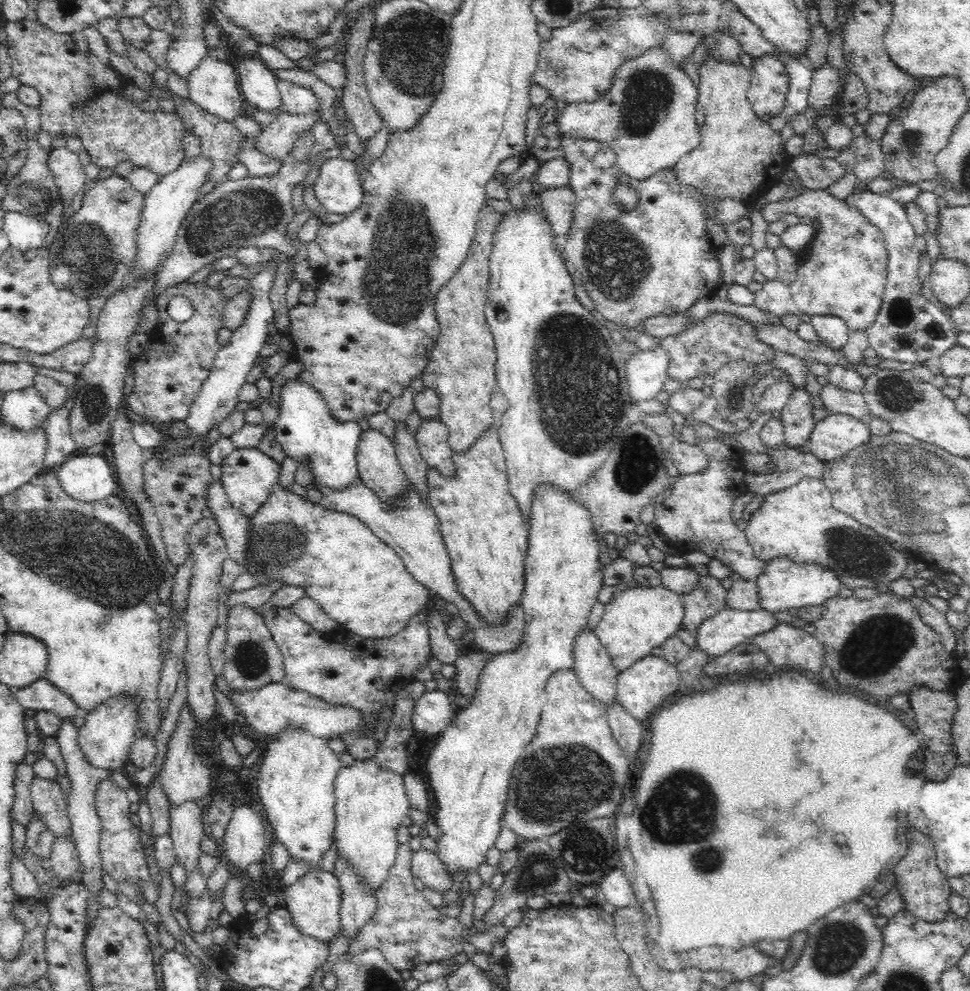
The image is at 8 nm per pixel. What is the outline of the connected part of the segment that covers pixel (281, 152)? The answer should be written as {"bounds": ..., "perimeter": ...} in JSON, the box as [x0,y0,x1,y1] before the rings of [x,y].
{"bounds":[255,112,320,165],"perimeter":[[[320,112],[307,115],[281,113],[256,137],[255,150],[282,165],[292,159],[291,153],[298,134],[311,130],[319,119]]]}

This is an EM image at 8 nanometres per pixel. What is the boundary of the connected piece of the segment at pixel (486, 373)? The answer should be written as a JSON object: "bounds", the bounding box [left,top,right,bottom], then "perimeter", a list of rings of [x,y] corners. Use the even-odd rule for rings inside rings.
{"bounds":[421,206,504,453],"perimeter":[[[483,206],[478,214],[475,237],[467,252],[466,258],[459,265],[455,276],[447,282],[446,286],[438,292],[435,300],[435,317],[440,323],[441,331],[435,341],[430,360],[426,370],[421,374],[425,388],[433,389],[440,399],[441,413],[439,420],[446,426],[449,434],[449,445],[454,453],[465,453],[482,436],[488,428],[494,426],[498,430],[498,422],[489,405],[492,391],[497,386],[495,364],[497,354],[495,340],[485,319],[485,304],[487,303],[487,289],[489,286],[489,258],[491,255],[494,232],[498,224],[504,219],[503,214],[498,214],[491,207]]]}

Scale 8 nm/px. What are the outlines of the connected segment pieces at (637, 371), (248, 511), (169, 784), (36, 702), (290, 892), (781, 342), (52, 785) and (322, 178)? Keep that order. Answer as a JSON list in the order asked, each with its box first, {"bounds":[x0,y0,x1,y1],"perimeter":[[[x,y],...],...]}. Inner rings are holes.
[{"bounds":[625,346,669,406],"perimeter":[[[661,346],[638,351],[625,361],[626,382],[632,402],[641,406],[663,390],[668,376],[669,353]]]},{"bounds":[219,448,278,516],"perimeter":[[[257,448],[235,449],[220,466],[219,481],[230,499],[231,506],[247,516],[253,515],[261,504],[266,502],[273,484],[278,483],[278,464]]]},{"bounds":[159,708,212,808],"perimeter":[[[188,708],[180,712],[180,720],[177,720],[178,726],[171,734],[167,743],[167,754],[163,767],[159,772],[159,782],[161,789],[170,803],[170,808],[177,807],[179,804],[187,802],[202,802],[211,792],[210,782],[212,782],[212,772],[204,758],[200,758],[196,750],[196,718],[194,713]]]},{"bounds":[13,677,80,719],"perimeter":[[[44,677],[34,680],[33,684],[13,691],[15,700],[30,710],[47,710],[62,719],[72,719],[80,712],[77,705]]]},{"bounds":[282,869,341,941],"perimeter":[[[310,869],[284,892],[282,907],[293,917],[298,932],[316,940],[330,941],[341,927],[341,888],[337,876],[322,869]]]},{"bounds":[755,325,865,369],"perimeter":[[[784,325],[755,326],[755,334],[768,346],[775,348],[779,352],[786,353],[807,362],[836,365],[844,369],[854,369],[858,365],[864,365],[865,358],[860,362],[849,362],[843,349],[831,349],[830,347],[819,346],[814,342],[802,340],[796,331],[791,331]]]},{"bounds":[31,777,72,837],"perimeter":[[[34,777],[31,784],[33,807],[38,819],[55,837],[71,836],[72,821],[68,814],[68,796],[56,780]]]},{"bounds":[314,157,363,215],"perimeter":[[[332,157],[324,161],[320,168],[320,175],[314,182],[316,199],[326,209],[326,213],[350,215],[363,202],[363,182],[360,180],[357,166],[354,161],[344,160],[341,157]]]}]

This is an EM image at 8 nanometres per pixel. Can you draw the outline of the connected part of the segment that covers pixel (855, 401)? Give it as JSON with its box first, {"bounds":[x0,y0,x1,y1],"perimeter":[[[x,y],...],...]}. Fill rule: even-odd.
{"bounds":[820,385,872,423],"perimeter":[[[834,385],[823,386],[820,392],[824,407],[831,413],[850,415],[865,423],[865,418],[872,415],[860,392],[850,392]]]}

